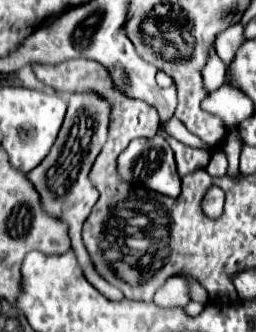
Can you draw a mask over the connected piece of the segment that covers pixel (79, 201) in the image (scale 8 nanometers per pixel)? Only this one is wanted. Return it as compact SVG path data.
M74 93L70 95L70 105L62 123L62 129L50 149L50 153L44 157L44 161L32 169L28 173L28 179L34 181L40 199L44 201L44 209L48 209L50 213L54 213L54 217L60 217L64 221L68 221L70 225L70 239L72 239L72 251L76 253L76 259L84 271L86 281L98 289L106 299L110 301L122 301L124 295L120 289L112 287L110 283L106 283L94 269L88 251L84 249L80 231L82 231L82 223L86 221L86 217L90 215L96 199L98 199L98 189L92 185L90 181L90 171L92 165L98 157L98 153L102 151L106 139L108 139L108 125L110 125L110 113L112 113L112 105L108 101L104 101L100 95L96 93Z

